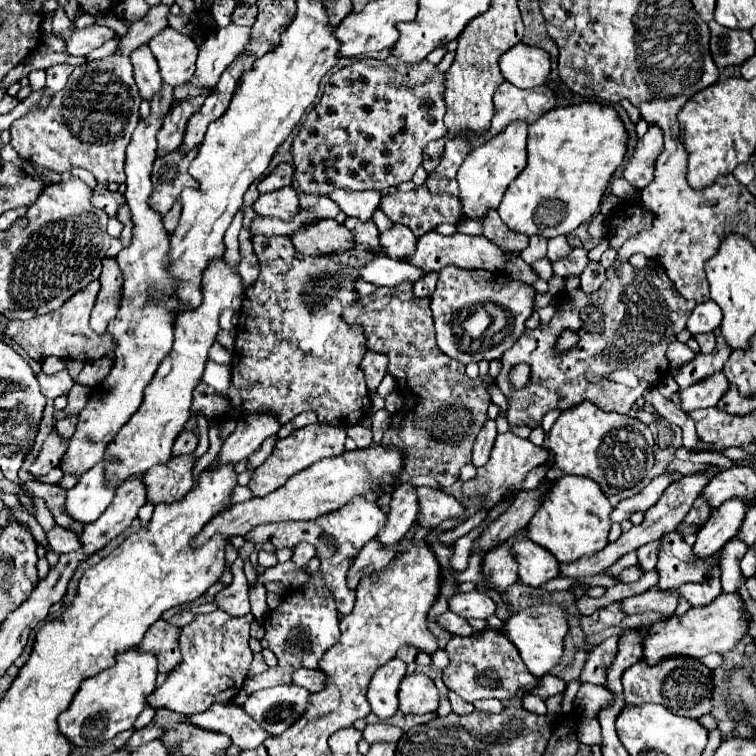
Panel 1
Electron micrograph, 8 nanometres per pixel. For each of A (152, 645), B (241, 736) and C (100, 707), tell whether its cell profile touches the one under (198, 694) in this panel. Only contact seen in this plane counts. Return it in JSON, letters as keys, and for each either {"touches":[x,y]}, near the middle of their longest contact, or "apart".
{"A":{"touches":[179,652]},"B":{"touches":[210,707]},"C":{"touches":[149,695]}}

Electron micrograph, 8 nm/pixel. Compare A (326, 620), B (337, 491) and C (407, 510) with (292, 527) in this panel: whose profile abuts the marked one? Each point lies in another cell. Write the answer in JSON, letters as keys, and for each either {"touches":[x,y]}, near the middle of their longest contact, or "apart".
{"A":{"touches":[331,590]},"B":{"touches":[305,520]},"C":{"touches":[382,527]}}

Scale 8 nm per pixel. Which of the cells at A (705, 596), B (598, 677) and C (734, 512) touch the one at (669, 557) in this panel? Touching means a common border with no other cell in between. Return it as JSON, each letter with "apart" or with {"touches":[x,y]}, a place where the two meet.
{"A":{"touches":[703,580]},"B":"apart","C":{"touches":[704,557]}}

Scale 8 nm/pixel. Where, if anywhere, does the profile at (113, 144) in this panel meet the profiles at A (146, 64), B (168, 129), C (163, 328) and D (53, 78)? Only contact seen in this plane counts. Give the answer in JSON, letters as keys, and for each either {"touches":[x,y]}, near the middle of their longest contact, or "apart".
{"A":{"touches":[134,78]},"B":"apart","C":{"touches":[130,140]},"D":{"touches":[56,93]}}

